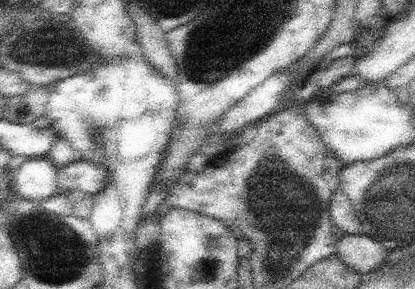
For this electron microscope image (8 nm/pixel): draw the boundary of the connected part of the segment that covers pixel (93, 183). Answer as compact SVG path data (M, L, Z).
M78 160L57 171L58 194L68 197L70 193L80 192L96 194L106 185L109 171L105 165L86 160Z

